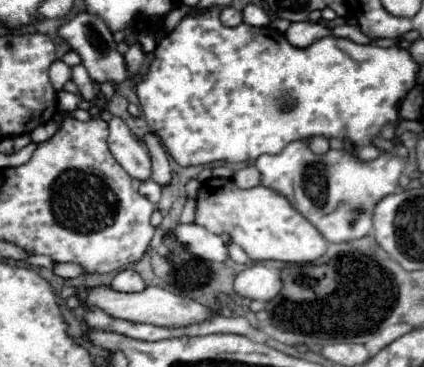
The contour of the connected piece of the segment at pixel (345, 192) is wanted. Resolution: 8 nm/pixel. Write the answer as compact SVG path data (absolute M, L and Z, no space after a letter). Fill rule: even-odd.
M301 141L289 143L279 155L261 155L255 161L255 167L261 173L261 185L285 195L331 243L345 243L371 233L373 209L383 197L397 191L399 175L405 165L407 149L401 141L397 141L391 151L381 151L381 155L371 161L361 161L345 149L329 149L323 155L315 155ZM289 177L293 181L293 197L289 191Z

